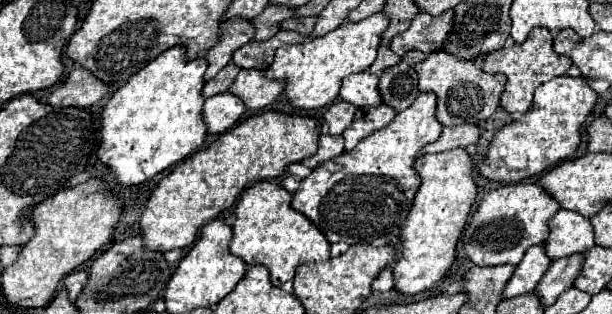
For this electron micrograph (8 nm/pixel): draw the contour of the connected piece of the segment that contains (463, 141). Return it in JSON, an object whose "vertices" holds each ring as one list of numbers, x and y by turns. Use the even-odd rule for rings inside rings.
{"vertices":[[463,123,457,127,443,127,443,135,435,143,429,143,423,149,423,153,441,153,455,147,469,147,469,145,475,145,479,137,481,137,479,125]]}

